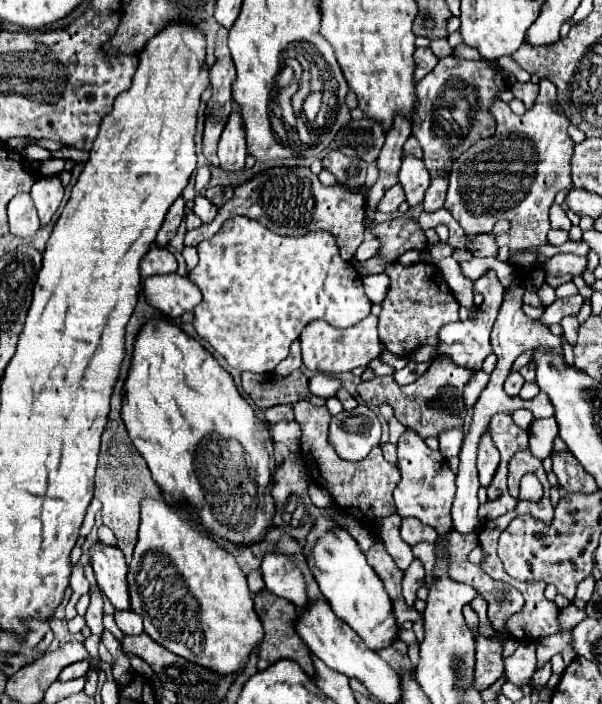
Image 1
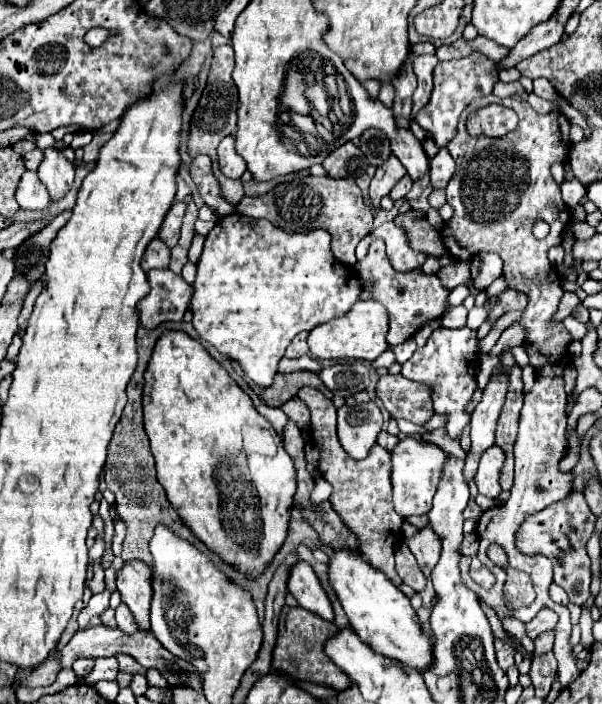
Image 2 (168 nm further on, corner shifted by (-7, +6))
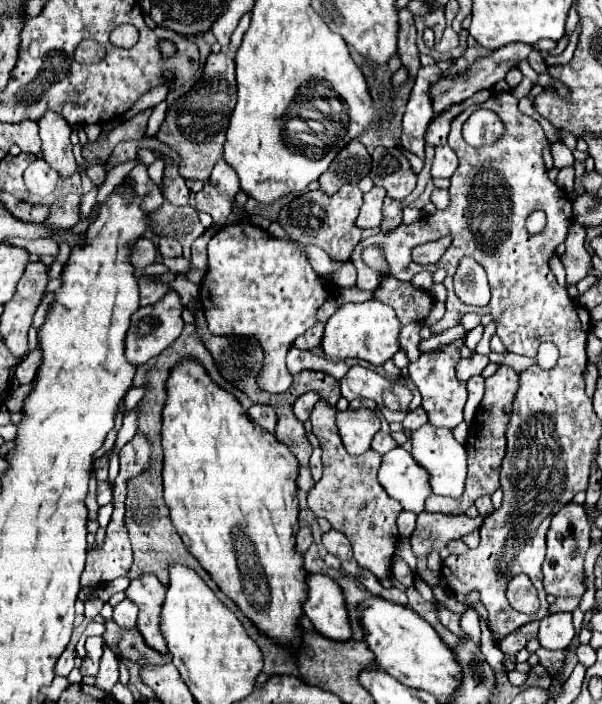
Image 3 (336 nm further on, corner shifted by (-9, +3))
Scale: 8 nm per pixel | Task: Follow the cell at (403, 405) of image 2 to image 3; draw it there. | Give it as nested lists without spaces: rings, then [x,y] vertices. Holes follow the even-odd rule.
[[[419,407],[419,409],[415,409],[415,411],[409,411],[401,425],[403,425],[405,429],[415,431],[415,429],[419,429],[419,427],[421,427],[421,425],[425,425],[425,423],[427,423],[427,413]]]

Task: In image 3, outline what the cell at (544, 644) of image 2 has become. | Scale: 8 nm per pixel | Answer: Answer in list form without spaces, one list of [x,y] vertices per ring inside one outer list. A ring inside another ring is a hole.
[[[555,613],[541,619],[539,641],[545,649],[567,649],[571,639],[575,637],[573,615],[571,613]]]

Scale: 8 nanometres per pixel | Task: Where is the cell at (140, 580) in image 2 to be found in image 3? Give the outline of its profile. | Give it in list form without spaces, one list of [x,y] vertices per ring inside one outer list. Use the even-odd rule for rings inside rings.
[[[143,575],[131,581],[129,589],[125,591],[125,595],[139,607],[137,629],[141,631],[145,643],[163,655],[169,653],[163,633],[159,629],[159,617],[165,593],[167,593],[165,585],[161,585],[159,579],[155,579],[153,575]]]

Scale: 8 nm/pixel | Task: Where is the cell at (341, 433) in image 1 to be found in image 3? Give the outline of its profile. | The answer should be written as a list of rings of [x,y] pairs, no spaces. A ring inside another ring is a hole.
[[[347,409],[335,415],[339,437],[349,455],[361,455],[371,449],[371,439],[379,431],[379,417],[371,409]]]

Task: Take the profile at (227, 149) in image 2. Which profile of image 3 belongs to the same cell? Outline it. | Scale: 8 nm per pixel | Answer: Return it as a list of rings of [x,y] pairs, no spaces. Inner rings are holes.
[[[221,159],[211,173],[211,183],[205,183],[205,187],[195,195],[195,209],[209,213],[217,225],[223,225],[233,209],[237,191],[237,173]]]

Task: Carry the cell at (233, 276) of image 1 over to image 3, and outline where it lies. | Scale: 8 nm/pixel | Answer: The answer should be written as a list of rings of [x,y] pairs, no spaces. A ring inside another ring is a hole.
[[[251,223],[223,227],[207,245],[209,267],[201,283],[199,301],[205,309],[209,331],[213,335],[257,337],[265,351],[265,367],[259,373],[259,387],[269,393],[283,393],[291,385],[291,373],[285,367],[285,355],[293,341],[317,321],[327,321],[339,307],[331,289],[327,289],[305,255],[291,241],[271,237]]]

